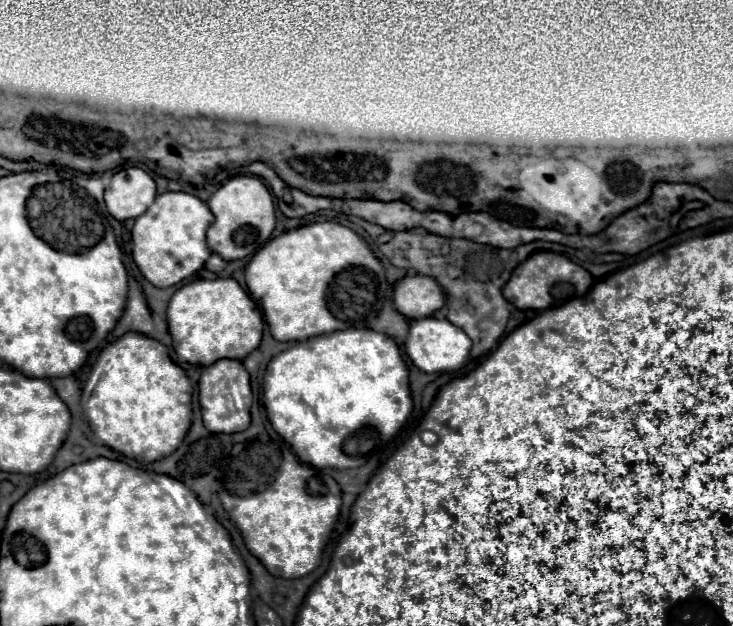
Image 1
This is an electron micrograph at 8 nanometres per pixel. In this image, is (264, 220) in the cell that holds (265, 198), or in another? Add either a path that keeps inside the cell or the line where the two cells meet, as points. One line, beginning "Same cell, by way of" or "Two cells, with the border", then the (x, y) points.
Same cell, by way of (265, 210)

